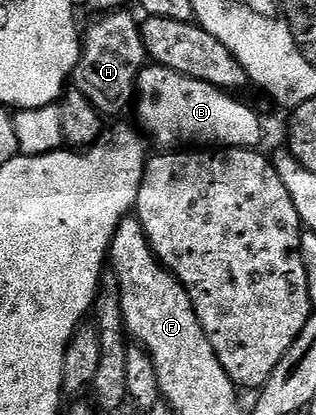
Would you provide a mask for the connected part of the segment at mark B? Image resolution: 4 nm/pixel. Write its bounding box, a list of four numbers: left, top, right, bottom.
[136,64,262,148]

